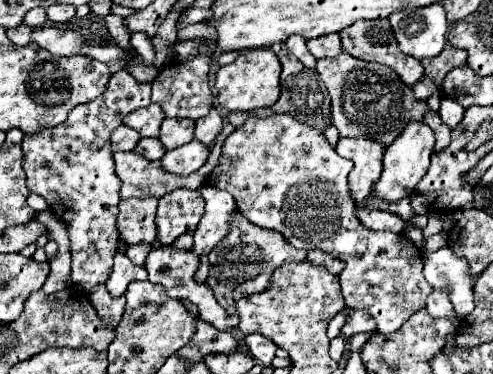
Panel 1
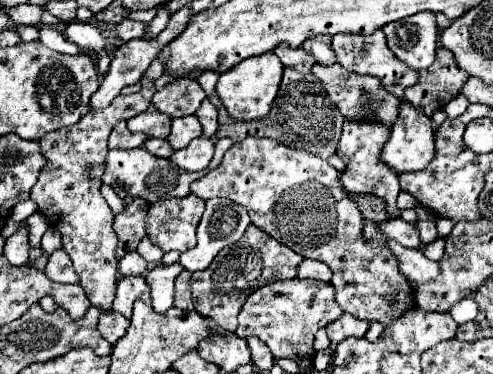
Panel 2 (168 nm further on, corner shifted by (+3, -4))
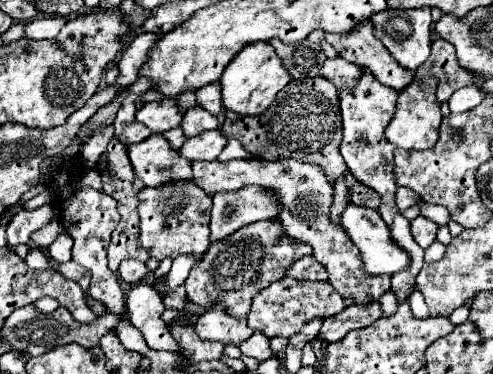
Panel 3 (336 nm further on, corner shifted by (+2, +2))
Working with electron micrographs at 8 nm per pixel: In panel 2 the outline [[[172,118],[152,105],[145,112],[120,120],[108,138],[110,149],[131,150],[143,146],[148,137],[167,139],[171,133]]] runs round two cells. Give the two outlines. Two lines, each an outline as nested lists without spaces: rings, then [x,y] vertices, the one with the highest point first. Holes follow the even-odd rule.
[[[152,105],[145,109],[145,112],[128,118],[126,120],[127,128],[130,132],[140,132],[147,137],[167,139],[171,133],[172,118],[159,111],[156,106]]]
[[[120,120],[108,138],[108,147],[110,149],[131,150],[143,146],[147,135],[140,132],[130,132],[126,125],[126,120]]]

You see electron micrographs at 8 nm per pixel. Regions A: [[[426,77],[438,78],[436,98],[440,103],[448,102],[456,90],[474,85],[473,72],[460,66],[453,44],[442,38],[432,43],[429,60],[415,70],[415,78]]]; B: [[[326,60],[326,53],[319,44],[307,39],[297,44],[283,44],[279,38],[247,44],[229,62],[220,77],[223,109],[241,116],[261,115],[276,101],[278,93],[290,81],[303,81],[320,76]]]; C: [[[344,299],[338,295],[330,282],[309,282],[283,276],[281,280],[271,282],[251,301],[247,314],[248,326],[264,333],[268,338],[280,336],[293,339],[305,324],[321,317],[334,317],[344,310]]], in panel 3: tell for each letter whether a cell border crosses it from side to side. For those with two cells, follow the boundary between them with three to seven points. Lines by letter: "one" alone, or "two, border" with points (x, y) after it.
A: one
B: two, border (269, 42), (281, 61), (291, 80)
C: one

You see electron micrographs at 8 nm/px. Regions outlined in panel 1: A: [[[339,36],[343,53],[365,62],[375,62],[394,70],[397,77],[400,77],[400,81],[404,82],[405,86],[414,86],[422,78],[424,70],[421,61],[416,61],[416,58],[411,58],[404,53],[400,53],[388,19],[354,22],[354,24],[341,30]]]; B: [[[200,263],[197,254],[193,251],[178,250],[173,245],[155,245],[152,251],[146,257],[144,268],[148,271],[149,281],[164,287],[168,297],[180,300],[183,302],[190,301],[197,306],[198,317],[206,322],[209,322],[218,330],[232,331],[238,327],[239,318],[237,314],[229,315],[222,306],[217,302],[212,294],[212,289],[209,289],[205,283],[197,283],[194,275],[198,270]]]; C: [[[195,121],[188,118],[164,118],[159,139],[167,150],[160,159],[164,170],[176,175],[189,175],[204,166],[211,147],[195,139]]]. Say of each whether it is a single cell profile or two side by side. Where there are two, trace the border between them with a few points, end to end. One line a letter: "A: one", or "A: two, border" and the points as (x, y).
A: one
B: one
C: two, border (194, 139), (180, 145), (167, 150)

